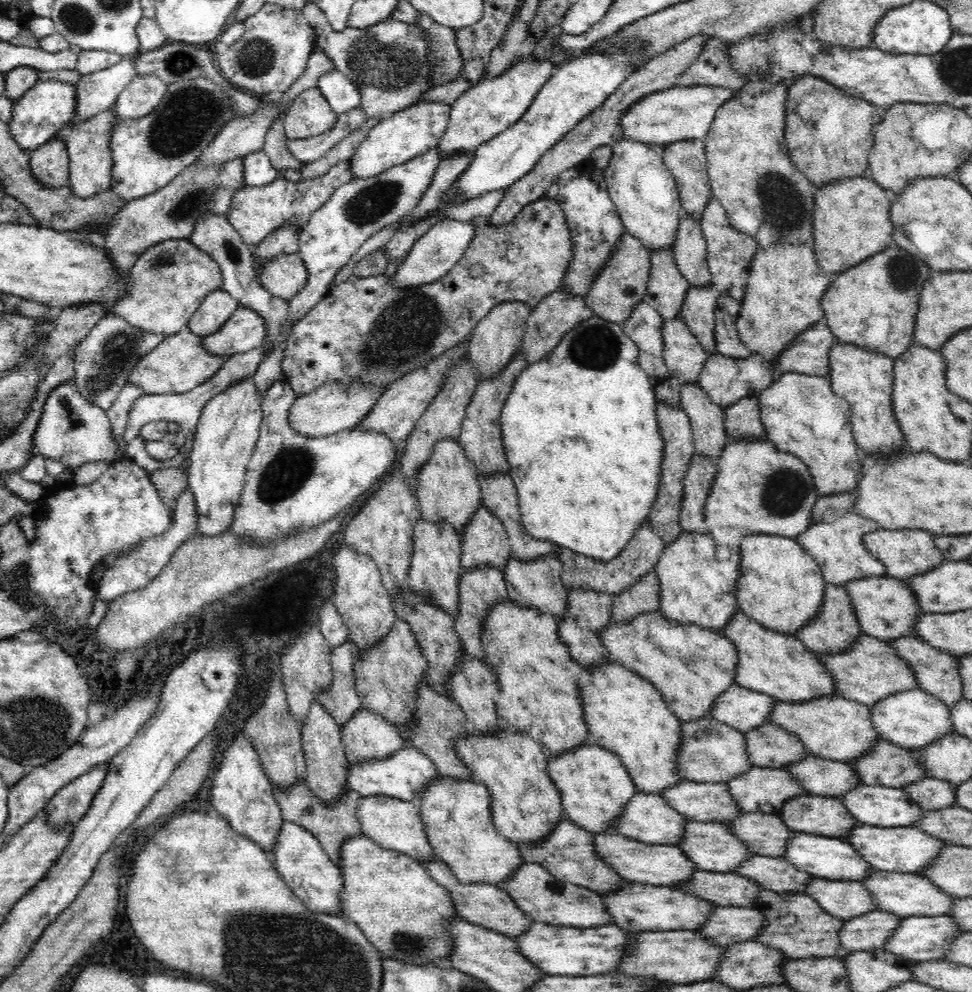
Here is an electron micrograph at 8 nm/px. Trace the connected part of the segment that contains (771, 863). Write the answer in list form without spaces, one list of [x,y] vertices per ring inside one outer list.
[[[750,855],[735,873],[757,882],[762,889],[772,892],[802,893],[814,876],[794,868],[783,857]]]

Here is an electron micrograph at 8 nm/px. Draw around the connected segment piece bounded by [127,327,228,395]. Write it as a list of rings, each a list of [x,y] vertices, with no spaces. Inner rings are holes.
[[[188,327],[162,340],[158,346],[144,354],[136,361],[136,366],[128,373],[127,384],[135,384],[142,388],[145,394],[180,394],[188,392],[204,384],[227,361],[227,357],[212,355],[202,347],[202,338],[194,334]]]

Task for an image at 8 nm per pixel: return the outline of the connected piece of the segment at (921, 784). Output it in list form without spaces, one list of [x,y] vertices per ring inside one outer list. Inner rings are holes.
[[[924,777],[901,789],[923,810],[941,809],[955,804],[954,785],[938,778]]]

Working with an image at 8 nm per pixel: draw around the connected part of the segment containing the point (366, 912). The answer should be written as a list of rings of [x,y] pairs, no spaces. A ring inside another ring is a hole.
[[[360,833],[348,837],[340,849],[338,864],[343,874],[344,888],[341,898],[341,916],[362,930],[370,944],[373,944],[384,957],[396,958],[404,963],[419,965],[449,965],[447,956],[453,947],[449,934],[449,922],[455,917],[451,894],[428,874],[425,866],[414,857],[386,850],[369,836]]]

